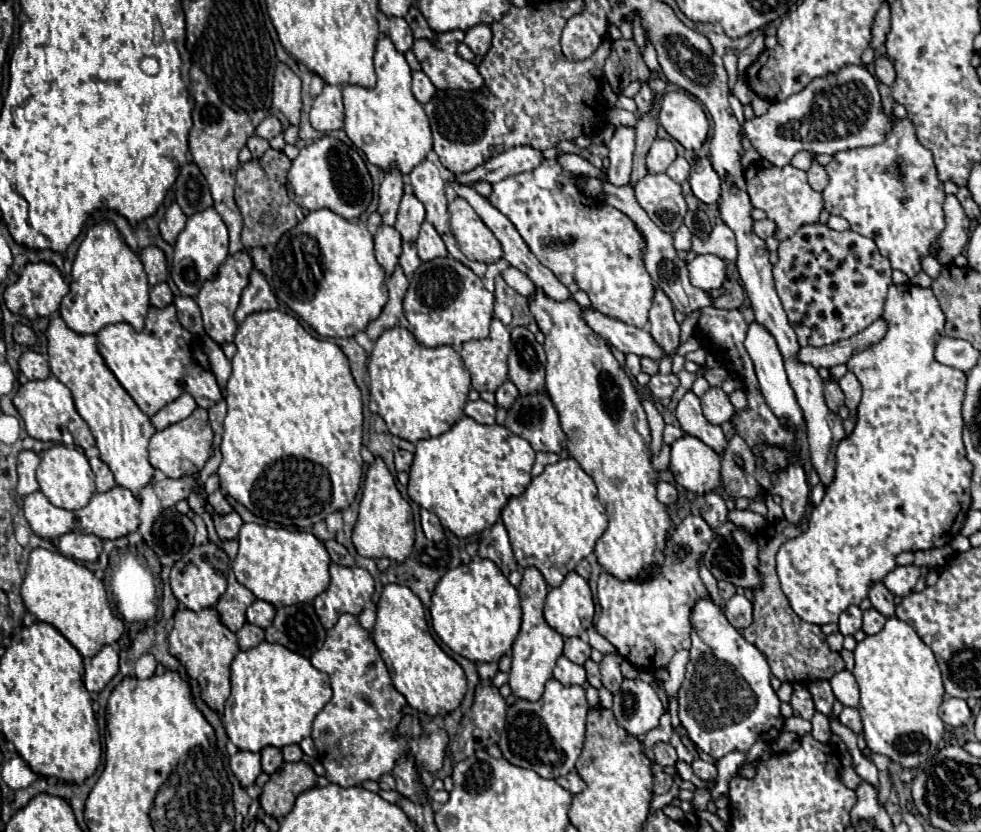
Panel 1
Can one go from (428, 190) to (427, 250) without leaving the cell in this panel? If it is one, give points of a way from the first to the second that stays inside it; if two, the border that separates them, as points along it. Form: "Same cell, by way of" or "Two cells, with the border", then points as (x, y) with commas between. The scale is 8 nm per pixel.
Two cells, with the border (425, 222), (431, 223), (441, 236)

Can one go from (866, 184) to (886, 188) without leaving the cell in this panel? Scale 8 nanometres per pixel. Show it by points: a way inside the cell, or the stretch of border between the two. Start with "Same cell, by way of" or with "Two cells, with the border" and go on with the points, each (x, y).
Same cell, by way of (876, 187)

